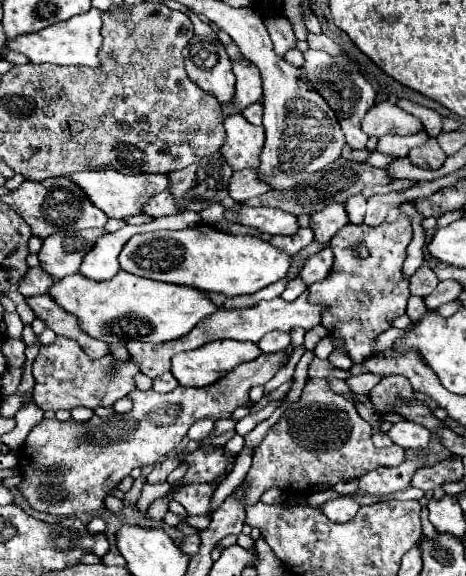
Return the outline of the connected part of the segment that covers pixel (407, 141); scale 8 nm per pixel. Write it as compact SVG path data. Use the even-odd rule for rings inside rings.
M418 132L418 134L412 134L412 136L398 136L398 134L388 134L388 136L382 136L376 144L376 152L382 152L382 154L388 154L388 156L408 156L408 150L414 148L414 146L420 146L426 142L426 136L424 132Z

